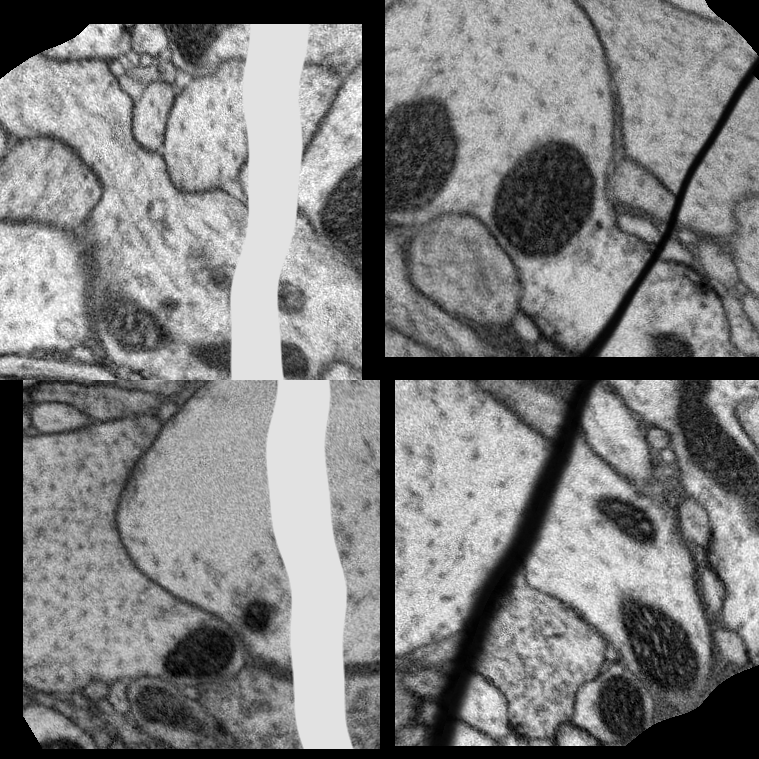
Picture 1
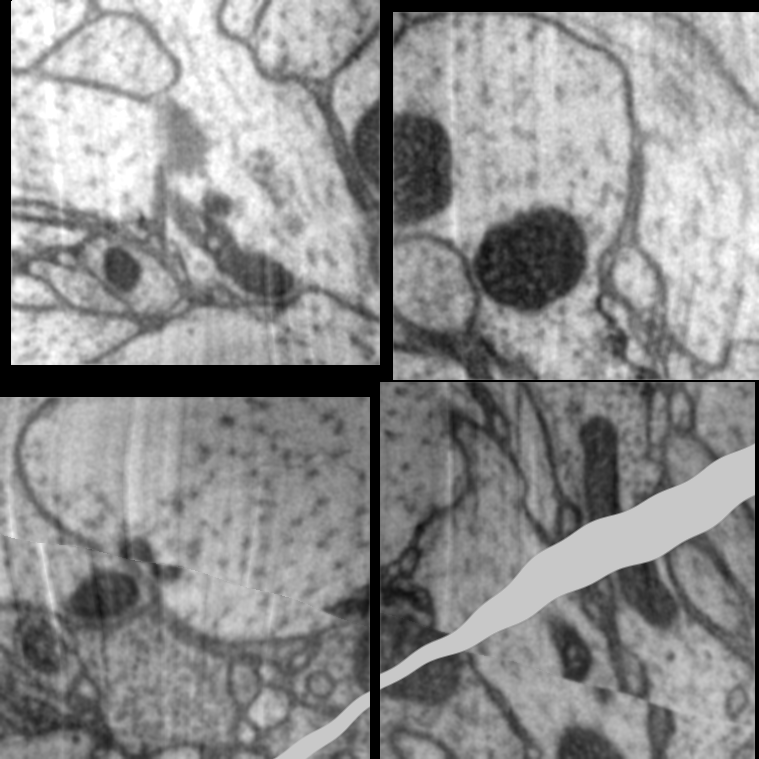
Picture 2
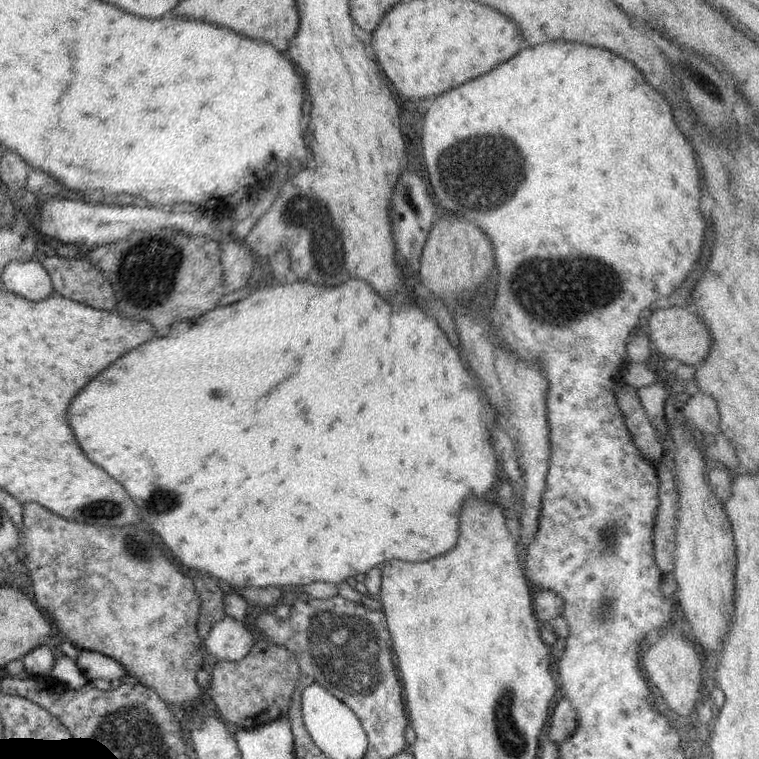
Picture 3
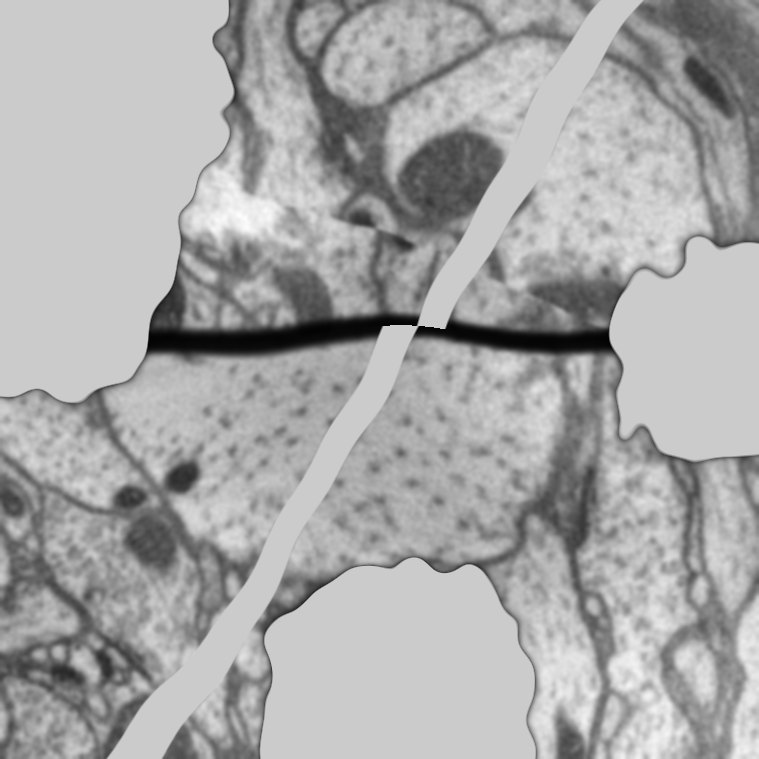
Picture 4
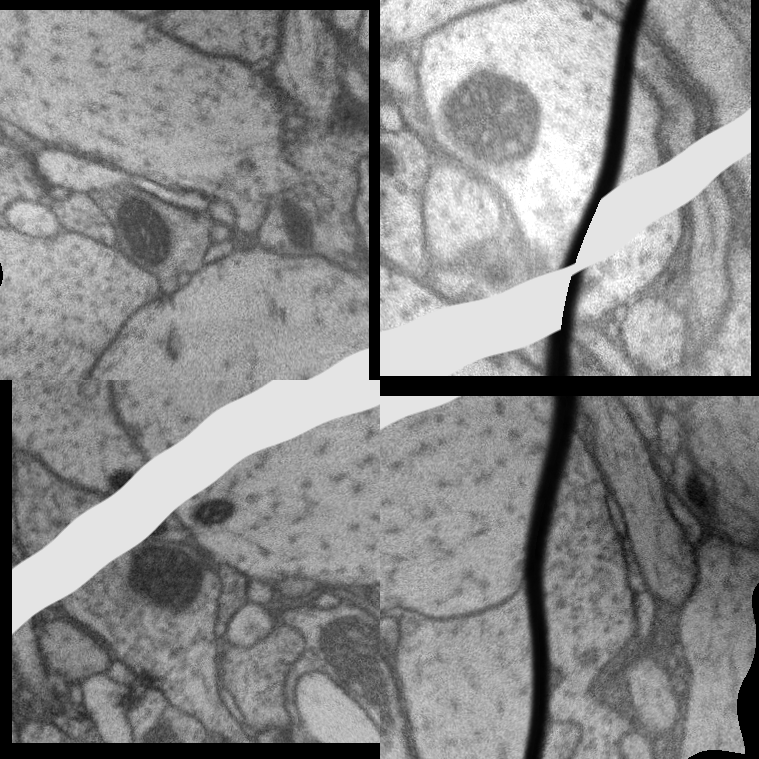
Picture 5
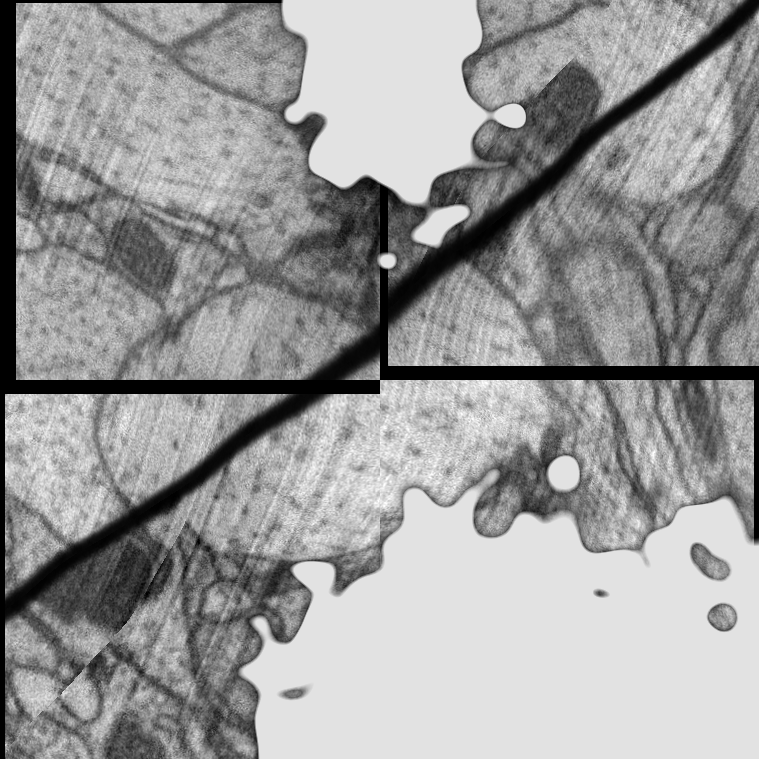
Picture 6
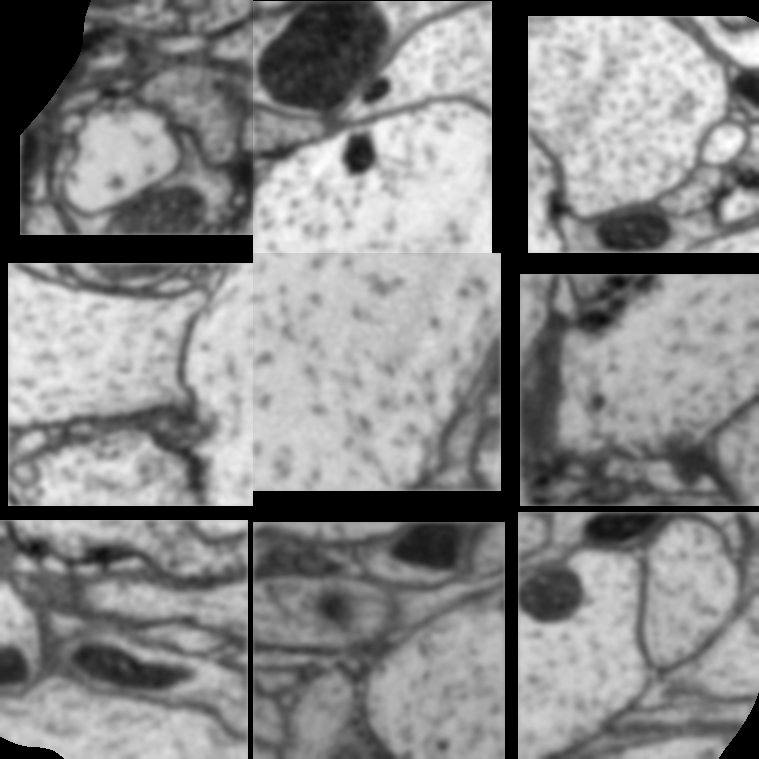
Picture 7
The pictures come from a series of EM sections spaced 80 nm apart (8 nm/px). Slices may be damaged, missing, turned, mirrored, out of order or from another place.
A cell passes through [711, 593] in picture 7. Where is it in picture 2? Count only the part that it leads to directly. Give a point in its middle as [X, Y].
[311, 25]

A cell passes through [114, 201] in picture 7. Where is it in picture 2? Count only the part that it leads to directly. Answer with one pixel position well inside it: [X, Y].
[425, 755]

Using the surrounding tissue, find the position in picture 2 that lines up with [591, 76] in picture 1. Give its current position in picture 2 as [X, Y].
[607, 150]

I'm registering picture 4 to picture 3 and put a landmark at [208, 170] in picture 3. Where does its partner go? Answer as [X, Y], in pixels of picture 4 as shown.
[201, 214]

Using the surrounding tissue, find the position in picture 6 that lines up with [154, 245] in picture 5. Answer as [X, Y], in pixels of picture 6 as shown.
[158, 270]

